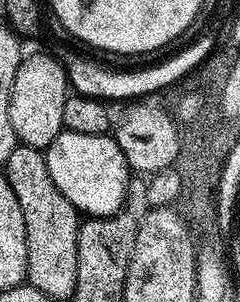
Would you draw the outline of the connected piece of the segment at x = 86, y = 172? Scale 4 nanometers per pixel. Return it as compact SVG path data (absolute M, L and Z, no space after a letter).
M63 130L45 153L52 182L60 186L64 198L68 198L79 213L87 217L110 216L126 203L126 184L132 178L132 169L113 135L93 136Z

